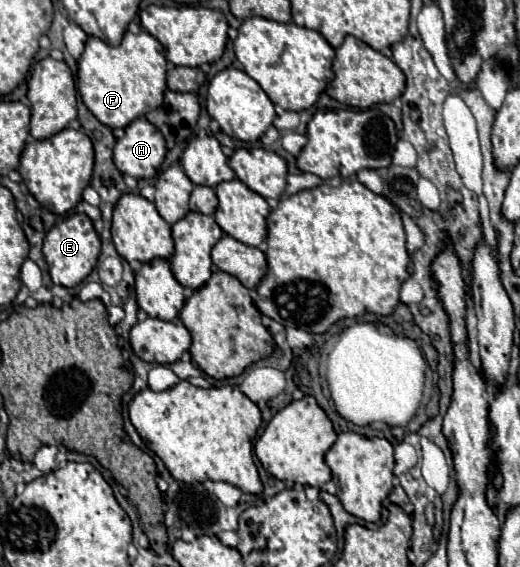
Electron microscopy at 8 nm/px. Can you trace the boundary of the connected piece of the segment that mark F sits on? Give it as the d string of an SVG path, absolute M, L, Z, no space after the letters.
M145 30L139 34L125 32L119 46L109 46L103 40L89 36L85 50L77 60L77 90L83 104L105 126L125 128L133 118L145 116L153 106L161 104L165 90L167 62L163 46Z

